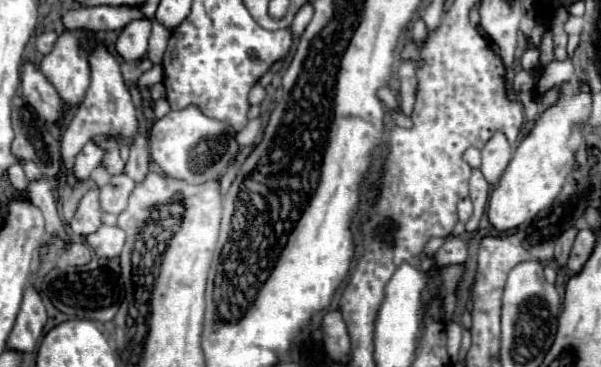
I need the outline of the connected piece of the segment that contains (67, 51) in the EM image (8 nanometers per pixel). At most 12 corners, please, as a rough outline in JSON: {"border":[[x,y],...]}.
{"border":[[65,31],[39,69],[65,113],[83,101],[89,61]]}

